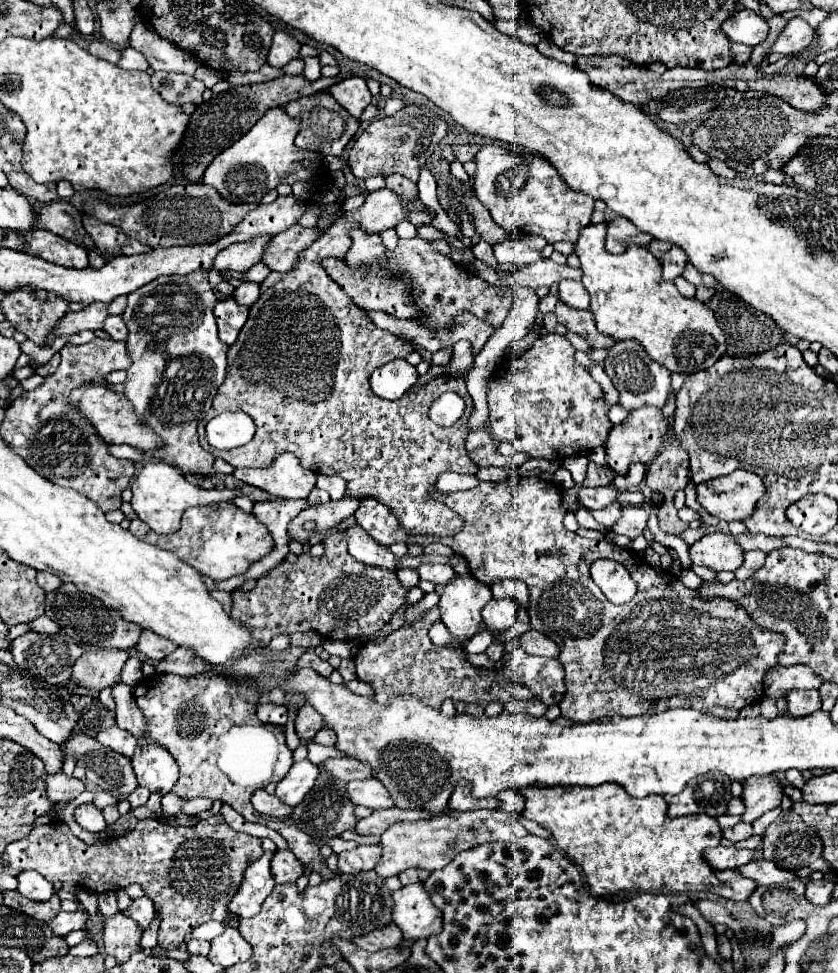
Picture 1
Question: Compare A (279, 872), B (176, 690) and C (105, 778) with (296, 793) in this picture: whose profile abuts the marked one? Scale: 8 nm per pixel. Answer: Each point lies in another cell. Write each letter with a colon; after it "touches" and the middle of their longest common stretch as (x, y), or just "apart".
A: apart
B: touches (286, 773)
C: apart

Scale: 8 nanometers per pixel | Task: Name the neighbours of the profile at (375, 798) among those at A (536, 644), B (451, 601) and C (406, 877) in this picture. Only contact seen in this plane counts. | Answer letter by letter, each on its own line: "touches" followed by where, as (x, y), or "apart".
A: apart
B: apart
C: apart

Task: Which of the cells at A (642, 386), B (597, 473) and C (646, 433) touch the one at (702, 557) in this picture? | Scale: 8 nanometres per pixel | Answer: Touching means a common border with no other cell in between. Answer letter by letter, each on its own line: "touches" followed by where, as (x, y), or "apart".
A: apart
B: apart
C: apart

